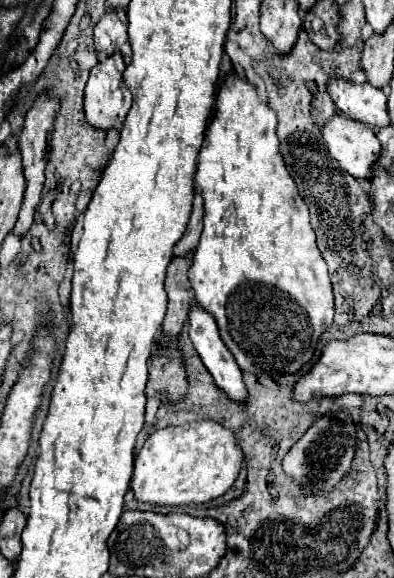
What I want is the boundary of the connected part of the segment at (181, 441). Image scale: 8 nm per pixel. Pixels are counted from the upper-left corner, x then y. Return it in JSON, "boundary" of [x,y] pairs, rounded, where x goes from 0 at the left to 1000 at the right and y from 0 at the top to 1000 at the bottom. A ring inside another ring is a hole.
{"boundary":[[[497,727],[467,737],[396,744],[360,772],[345,803],[335,851],[345,865],[406,875],[513,872],[569,858],[614,810],[614,775],[589,744],[558,730]]]}

